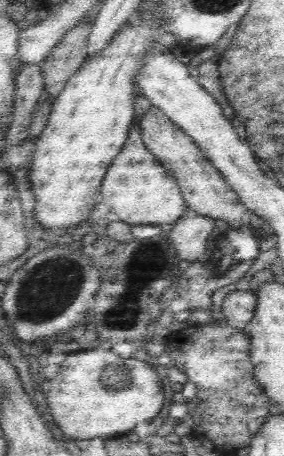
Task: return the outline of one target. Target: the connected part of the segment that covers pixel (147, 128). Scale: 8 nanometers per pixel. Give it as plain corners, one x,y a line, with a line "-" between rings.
156,107
140,116
137,123
147,150
153,154
159,164
163,165
163,168
167,168
167,172
170,172
170,176
179,184
187,208
193,208
197,213
209,216
215,221
217,219
225,221
233,228
243,227
247,221
247,212
241,200
187,133
171,123

